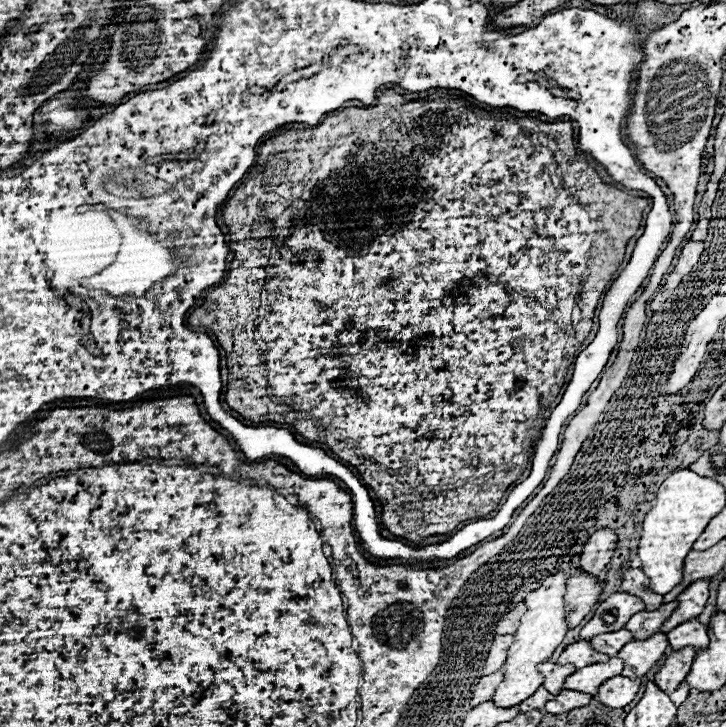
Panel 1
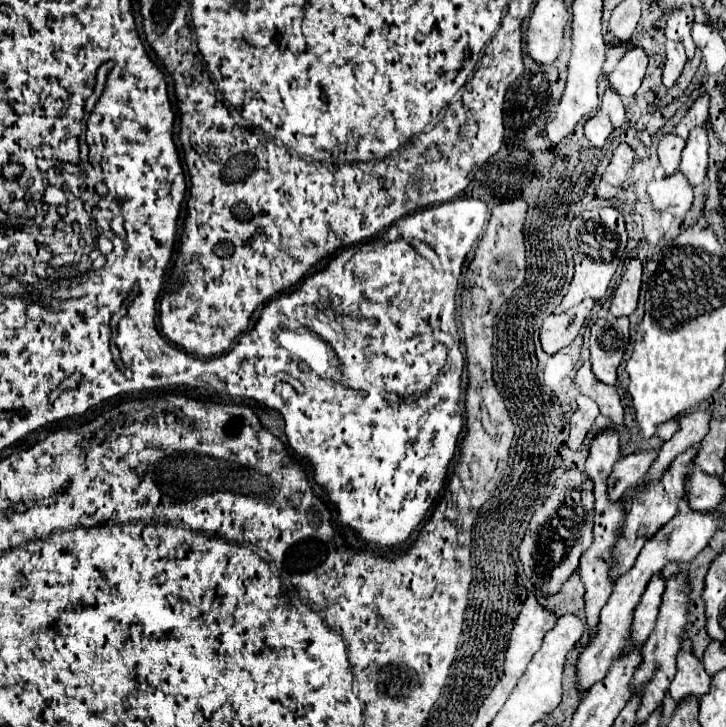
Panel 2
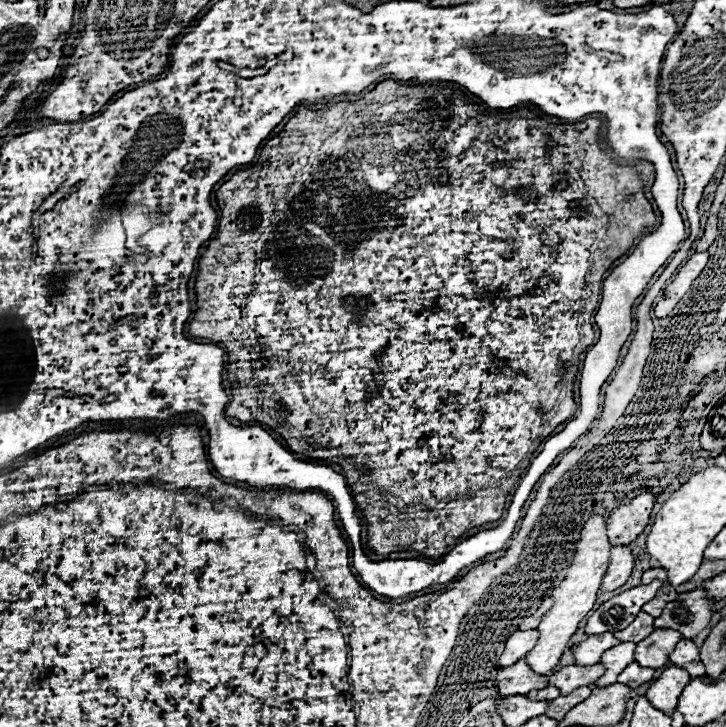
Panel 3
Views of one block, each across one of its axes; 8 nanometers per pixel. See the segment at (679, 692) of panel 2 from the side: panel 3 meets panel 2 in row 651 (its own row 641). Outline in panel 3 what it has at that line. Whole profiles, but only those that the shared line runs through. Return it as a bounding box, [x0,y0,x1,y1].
[670,638,704,678]

